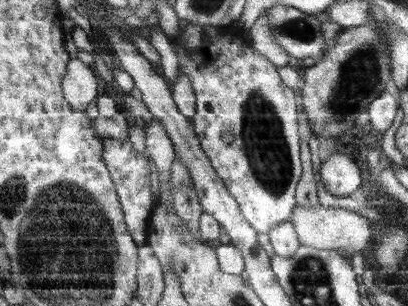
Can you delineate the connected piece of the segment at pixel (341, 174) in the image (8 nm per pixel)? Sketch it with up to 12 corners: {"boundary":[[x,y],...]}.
{"boundary":[[338,152],[321,157],[324,189],[350,195],[361,182],[356,164]]}

